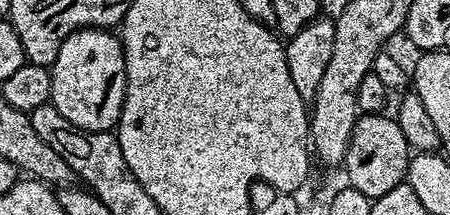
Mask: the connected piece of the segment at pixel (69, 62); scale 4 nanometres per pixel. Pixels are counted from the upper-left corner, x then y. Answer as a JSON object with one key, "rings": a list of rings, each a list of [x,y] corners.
{"rings":[[[80,29],[79,32],[71,34],[63,43],[63,47],[59,47],[59,55],[51,67],[51,72],[53,74],[51,79],[51,103],[59,111],[59,115],[63,115],[63,119],[70,121],[75,128],[87,133],[104,133],[112,130],[120,121],[121,108],[125,98],[125,49],[121,46],[120,36],[116,32],[109,29]]]}

